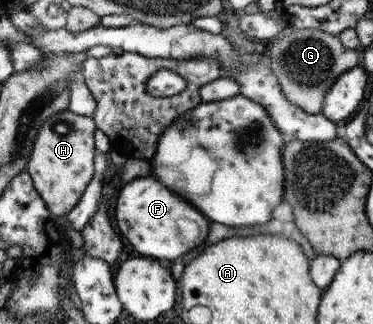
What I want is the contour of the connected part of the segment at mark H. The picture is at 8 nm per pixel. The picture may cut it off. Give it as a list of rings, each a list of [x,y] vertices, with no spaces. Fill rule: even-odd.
[[[67,110],[52,114],[37,132],[26,170],[31,175],[39,196],[45,200],[47,210],[55,216],[68,215],[77,206],[93,176],[93,132],[95,124],[91,117]]]

